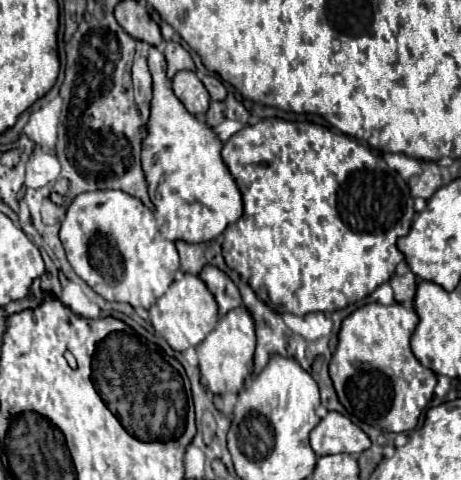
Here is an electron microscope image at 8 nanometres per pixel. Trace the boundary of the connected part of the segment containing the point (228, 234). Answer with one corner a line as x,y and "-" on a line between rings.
265,118
261,122
249,124
245,128
241,128
239,132
235,132
221,150
221,158
225,162
225,166
229,168
233,180
237,182
241,196
243,196
243,216
241,220
237,220
235,224
231,224
225,232
223,232
223,258
227,262
227,266
235,272
239,272
243,278
249,280
249,286
255,292
265,292
265,298
271,306
277,308
277,312
291,312
295,316
305,316
311,312
335,312
335,310
343,310
347,304
355,304
359,300
363,300
365,296
369,296
379,284
387,282
393,272
395,266
403,260
403,254
397,248
397,238
405,236
411,228
411,220
415,216
413,210
413,198
409,194
409,186
407,182
395,172
389,170
385,160
381,156
375,156
367,146
359,144
357,140
345,136
345,134
337,134
331,132
329,128
314,124
309,121
291,122
281,120
281,118

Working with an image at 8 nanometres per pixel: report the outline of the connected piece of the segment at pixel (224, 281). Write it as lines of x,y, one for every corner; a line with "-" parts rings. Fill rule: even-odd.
205,266
203,272
201,272
201,280
207,284
211,294
215,296
215,300
219,304
219,316
225,316
229,310
243,306
237,286
219,268

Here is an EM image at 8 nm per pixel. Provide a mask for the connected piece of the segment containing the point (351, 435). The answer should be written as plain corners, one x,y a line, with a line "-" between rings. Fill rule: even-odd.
329,412
311,430
311,448
317,456
327,454
361,454
371,446
369,436
339,412

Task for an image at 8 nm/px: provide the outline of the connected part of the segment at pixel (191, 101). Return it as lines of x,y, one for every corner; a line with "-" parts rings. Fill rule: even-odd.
177,72
171,80
173,94
179,102
197,118
201,118
209,108
209,92
205,90
203,82
195,76
195,72

